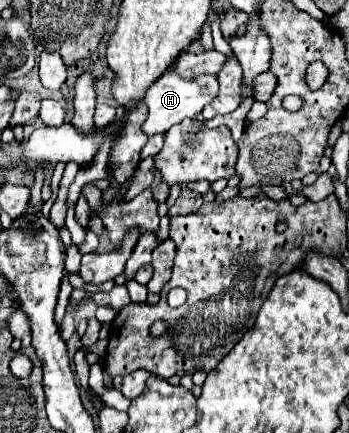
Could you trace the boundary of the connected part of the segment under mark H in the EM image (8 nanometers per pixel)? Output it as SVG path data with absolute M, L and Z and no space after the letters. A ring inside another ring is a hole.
M173 70L165 72L149 90L145 96L145 106L149 108L149 118L143 124L143 132L147 132L147 136L159 134L159 132L167 132L173 124L179 124L185 118L195 118L219 92L219 84L217 84L217 74L203 74L197 76L193 80L183 80L179 74L175 74Z

